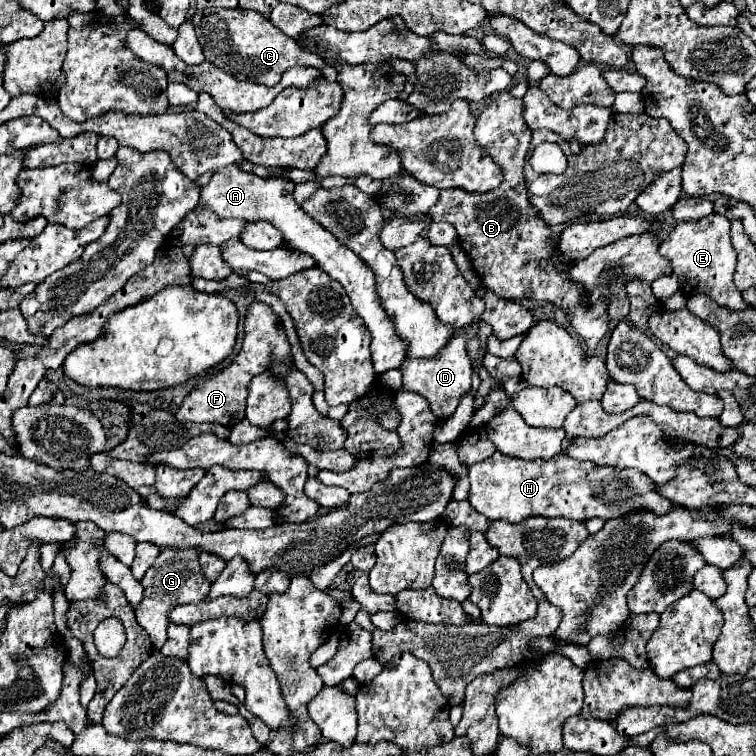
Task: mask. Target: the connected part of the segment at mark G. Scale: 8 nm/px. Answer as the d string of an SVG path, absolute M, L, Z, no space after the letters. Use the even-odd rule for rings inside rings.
M171 547L163 549L159 557L153 563L153 569L147 571L141 585L145 587L145 597L135 609L139 625L149 633L151 643L155 649L161 649L167 639L167 625L169 625L169 611L171 607L183 605L183 603L199 603L209 595L209 583L203 577L201 565L199 565L199 553L193 547ZM153 625L153 627L151 627Z

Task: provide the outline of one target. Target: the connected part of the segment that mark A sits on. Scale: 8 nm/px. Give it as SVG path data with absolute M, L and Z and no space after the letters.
M227 165L225 169L219 169L205 187L201 187L199 205L211 207L221 219L241 217L245 221L269 221L273 227L277 227L291 247L311 255L331 279L343 285L343 289L347 291L351 299L353 309L371 331L371 337L373 337L371 355L373 355L375 371L381 375L389 369L399 367L403 359L407 357L407 343L403 343L403 339L395 335L391 317L385 315L385 311L381 309L381 303L375 293L373 271L351 249L343 247L327 229L319 227L315 219L303 213L303 209L293 199L293 189L295 189L295 183L289 183L287 179L261 179L257 175L241 171L237 165Z

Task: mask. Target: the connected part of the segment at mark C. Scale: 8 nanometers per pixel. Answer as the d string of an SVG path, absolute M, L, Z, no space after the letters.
M211 7L211 11L195 11L193 15L199 45L203 47L205 61L227 71L239 81L253 81L265 87L275 87L283 73L291 67L315 67L328 81L337 80L337 71L325 65L323 59L311 51L297 45L295 39L283 35L265 15L243 9L223 9Z

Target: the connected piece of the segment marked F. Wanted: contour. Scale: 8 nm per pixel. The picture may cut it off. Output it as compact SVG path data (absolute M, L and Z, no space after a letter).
M253 301L247 307L243 347L241 347L239 355L235 357L235 361L229 367L225 367L223 371L207 377L205 381L199 381L197 387L183 399L175 417L181 423L187 423L187 421L205 423L205 421L209 421L209 423L219 423L225 427L233 427L241 419L245 419L247 385L255 375L267 371L267 355L271 355L271 351L287 351L287 355L291 355L285 331L275 327L275 323L277 323L277 315L271 311L271 307L267 307L261 301Z

